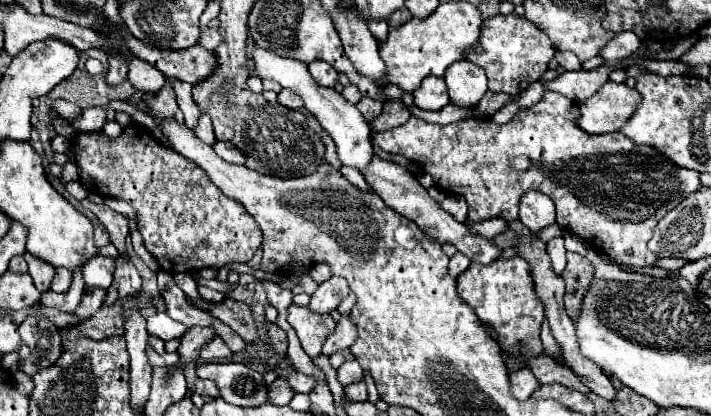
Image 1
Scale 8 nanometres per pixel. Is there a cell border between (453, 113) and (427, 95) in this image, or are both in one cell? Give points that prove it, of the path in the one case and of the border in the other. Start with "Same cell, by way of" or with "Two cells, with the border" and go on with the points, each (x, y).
Two cells, with the border (414, 105), (417, 105), (419, 108), (422, 108), (426, 111), (441, 111), (445, 106), (447, 106), (447, 104), (450, 103)

